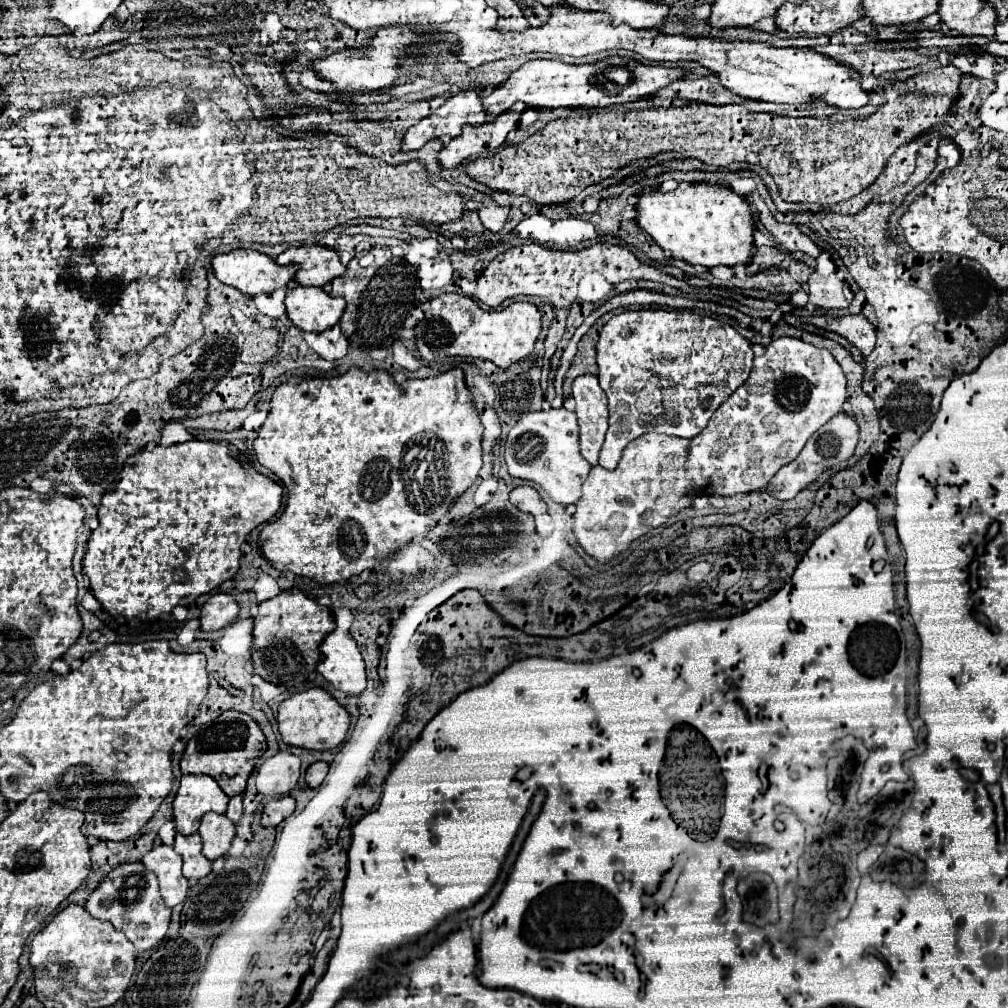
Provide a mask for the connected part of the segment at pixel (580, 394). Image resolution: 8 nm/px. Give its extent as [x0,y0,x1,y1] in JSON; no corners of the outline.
[573,375,607,465]

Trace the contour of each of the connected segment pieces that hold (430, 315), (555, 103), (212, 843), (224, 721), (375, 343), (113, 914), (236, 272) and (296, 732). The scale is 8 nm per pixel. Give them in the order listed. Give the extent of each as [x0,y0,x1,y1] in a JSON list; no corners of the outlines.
[[415,293,541,369],[485,57,685,119],[199,813,235,861],[181,711,267,797],[331,247,423,349],[85,863,171,951],[213,249,297,295],[277,687,351,749]]

